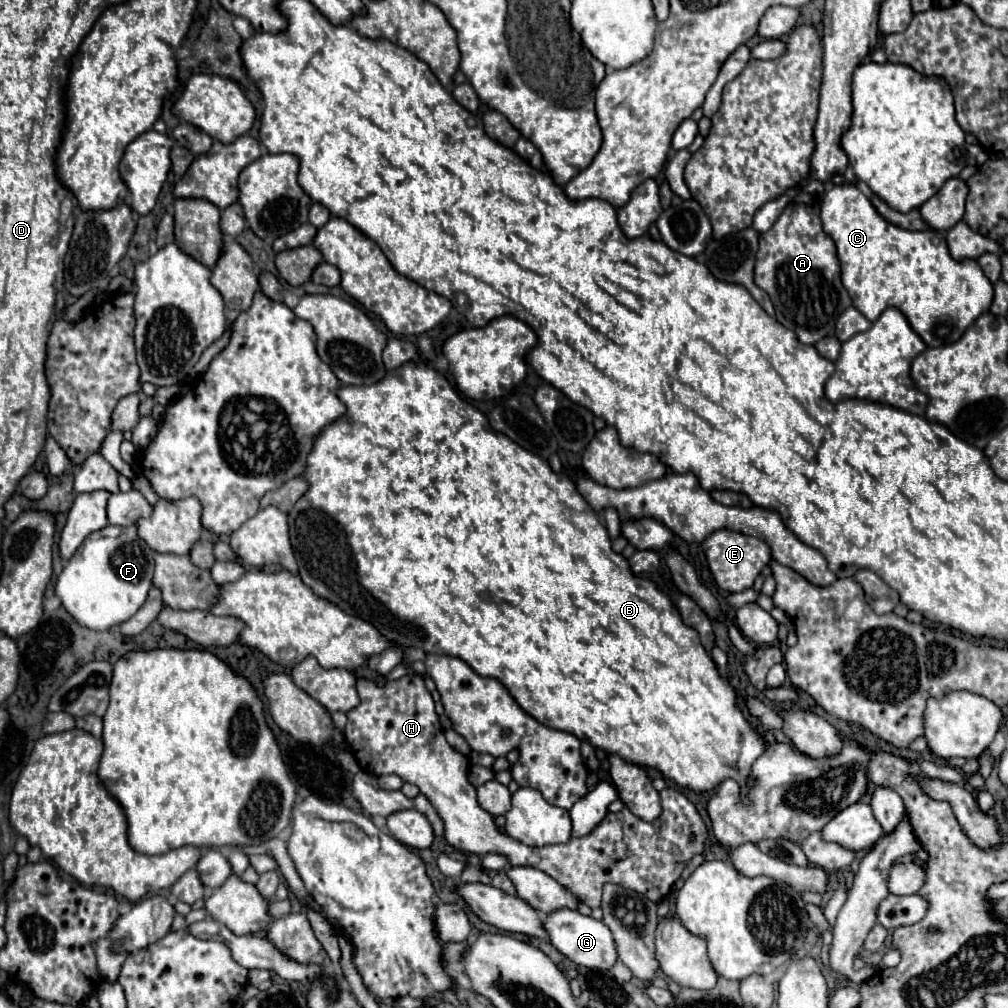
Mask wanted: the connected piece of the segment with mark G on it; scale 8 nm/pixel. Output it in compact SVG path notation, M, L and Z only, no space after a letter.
M564 908L564 910L556 910L556 912L548 914L544 920L544 928L548 932L548 940L562 954L566 954L572 962L576 962L580 966L586 966L590 970L610 970L618 960L610 928L604 922L594 920L592 916L584 916L578 910Z

